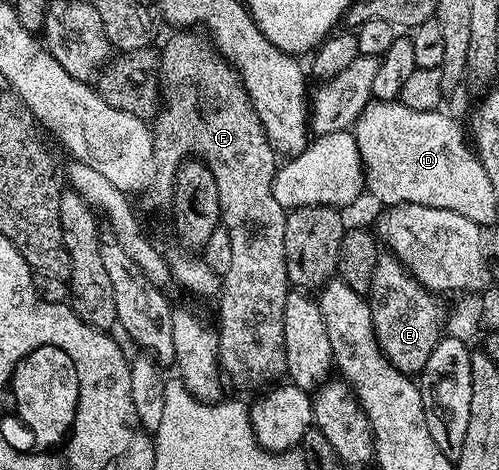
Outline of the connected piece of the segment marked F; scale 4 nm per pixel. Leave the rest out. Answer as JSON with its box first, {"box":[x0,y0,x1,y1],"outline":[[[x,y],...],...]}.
{"box":[153,30,289,388],"outline":[[[179,30],[176,36],[171,36],[167,40],[167,45],[164,46],[163,52],[160,51],[158,53],[159,57],[159,87],[161,89],[161,107],[158,112],[155,113],[153,117],[153,135],[155,137],[155,163],[157,165],[157,176],[159,176],[163,180],[170,181],[172,177],[174,177],[176,168],[179,167],[180,164],[183,163],[184,160],[194,157],[194,159],[202,160],[205,166],[209,166],[209,170],[213,170],[213,178],[217,178],[217,194],[219,195],[219,215],[221,217],[222,227],[226,228],[227,233],[229,234],[229,242],[233,245],[233,262],[231,263],[231,271],[229,273],[229,281],[231,280],[231,296],[236,300],[239,304],[255,304],[255,320],[227,320],[223,324],[223,336],[221,332],[221,368],[224,373],[227,372],[232,376],[231,384],[235,388],[255,388],[258,386],[262,380],[271,380],[267,382],[275,382],[280,379],[287,371],[287,363],[285,362],[285,346],[283,345],[283,339],[285,338],[285,298],[287,297],[287,293],[289,291],[289,285],[287,283],[287,263],[285,262],[285,222],[287,221],[287,212],[282,206],[277,202],[277,198],[273,198],[273,190],[271,189],[271,177],[275,174],[275,169],[277,167],[277,153],[274,148],[272,148],[271,144],[267,141],[267,135],[265,134],[265,130],[261,126],[261,122],[257,118],[257,114],[253,110],[253,106],[251,105],[251,99],[247,96],[247,91],[245,90],[245,86],[243,85],[243,78],[239,75],[238,72],[235,71],[234,68],[231,67],[230,60],[219,55],[218,52],[215,51],[210,39],[198,36],[198,31],[195,30]]]}

